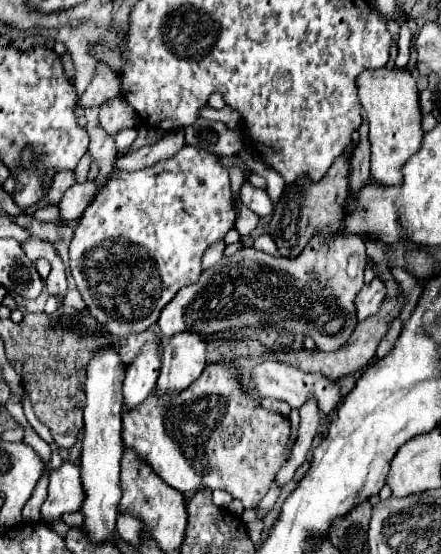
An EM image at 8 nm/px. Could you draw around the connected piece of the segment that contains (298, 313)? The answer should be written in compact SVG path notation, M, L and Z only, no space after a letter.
M335 233L327 245L307 245L299 259L271 257L253 247L243 247L233 257L223 257L217 265L205 269L195 285L181 289L159 317L161 333L171 337L181 331L211 335L217 331L239 331L247 327L271 327L285 333L309 335L321 351L341 349L357 327L355 297L363 287L365 243L359 235L343 237Z

